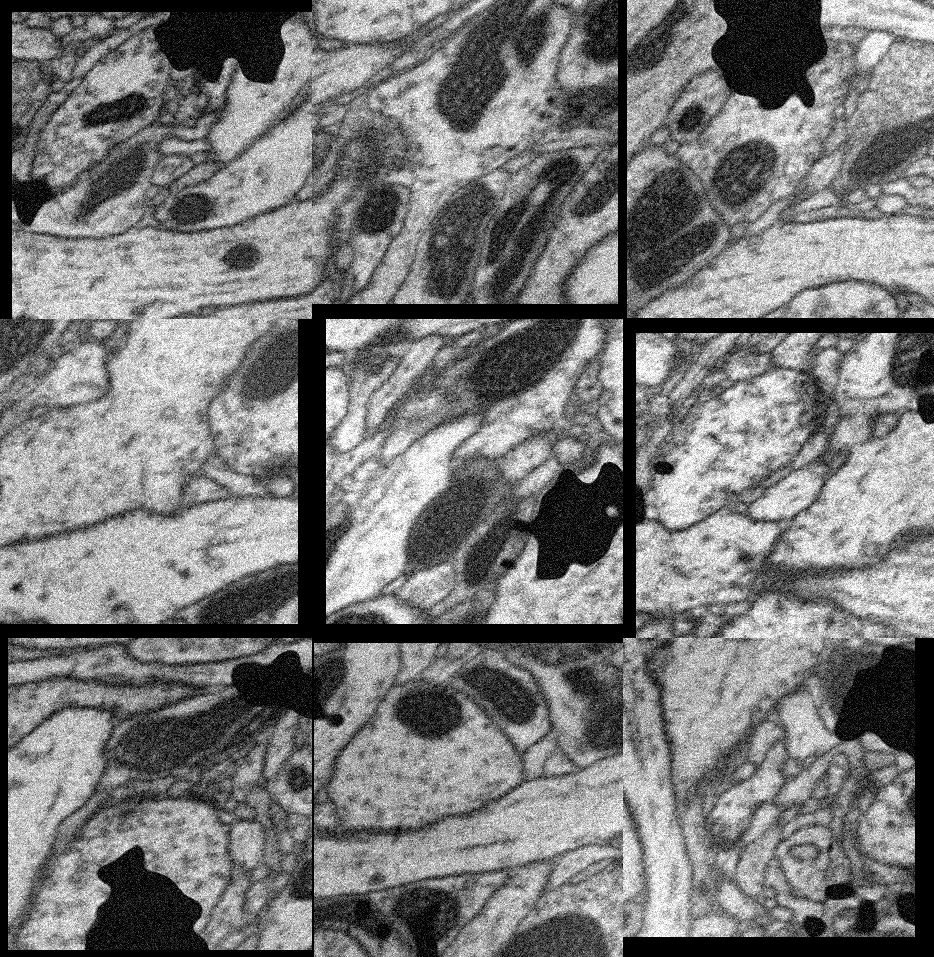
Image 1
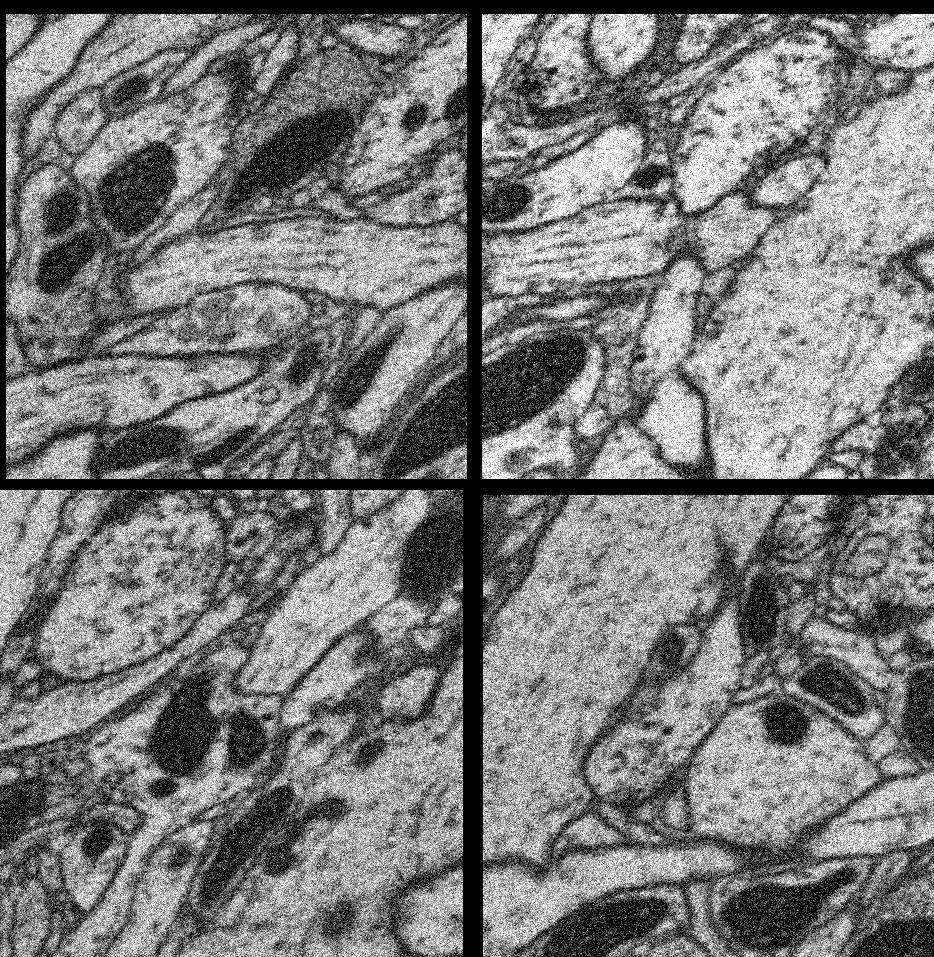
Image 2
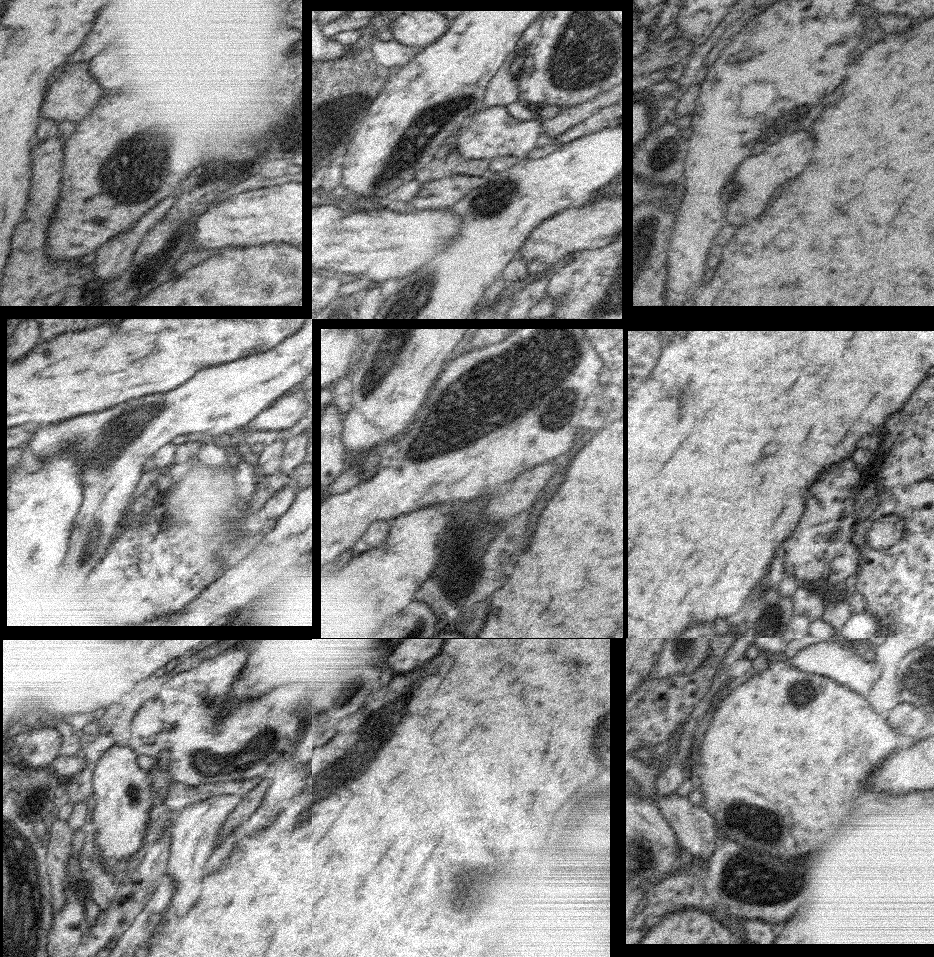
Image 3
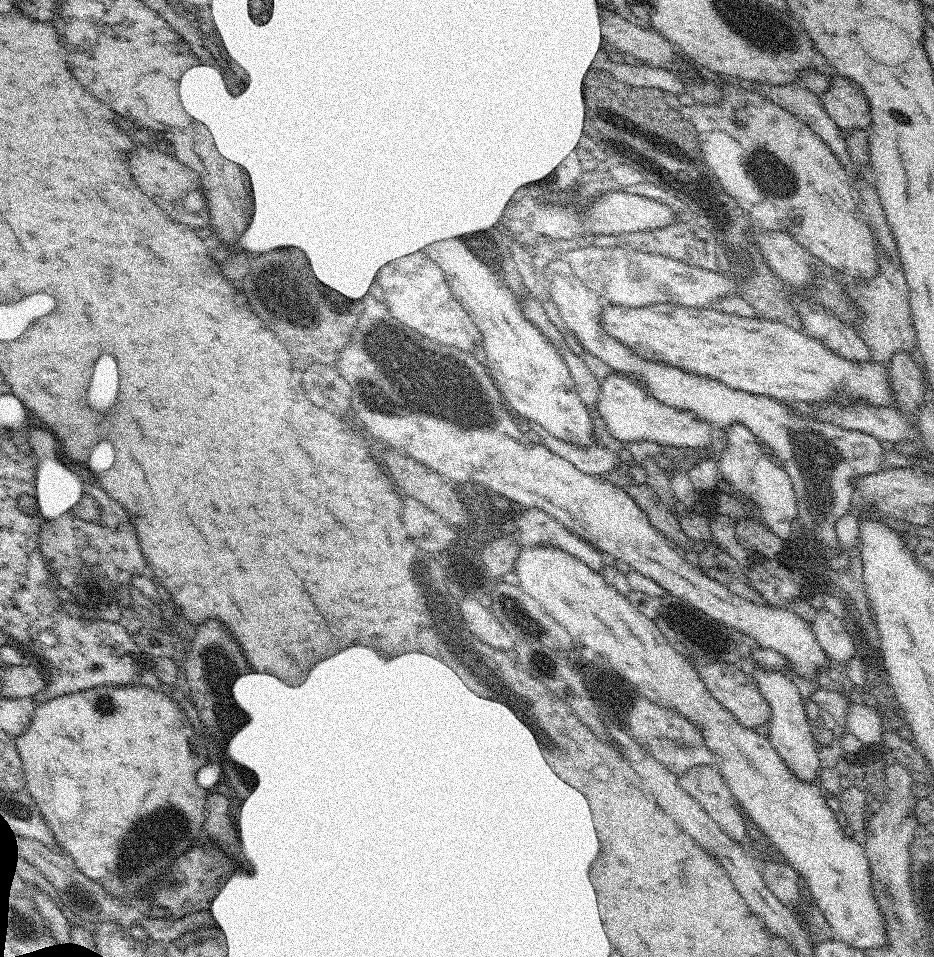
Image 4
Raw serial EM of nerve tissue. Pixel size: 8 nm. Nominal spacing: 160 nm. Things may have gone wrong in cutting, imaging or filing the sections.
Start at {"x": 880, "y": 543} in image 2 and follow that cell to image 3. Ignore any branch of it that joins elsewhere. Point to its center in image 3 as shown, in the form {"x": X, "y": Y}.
{"x": 885, "y": 531}

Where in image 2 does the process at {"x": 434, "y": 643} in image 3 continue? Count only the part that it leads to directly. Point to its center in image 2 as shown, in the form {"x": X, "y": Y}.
{"x": 405, "y": 693}

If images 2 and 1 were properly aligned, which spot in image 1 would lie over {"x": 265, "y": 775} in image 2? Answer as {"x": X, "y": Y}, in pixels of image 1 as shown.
{"x": 576, "y": 110}

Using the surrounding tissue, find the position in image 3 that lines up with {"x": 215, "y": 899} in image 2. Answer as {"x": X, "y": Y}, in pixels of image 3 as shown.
{"x": 222, "y": 889}

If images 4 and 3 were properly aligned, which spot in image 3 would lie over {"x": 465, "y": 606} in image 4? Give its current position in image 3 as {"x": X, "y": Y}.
{"x": 477, "y": 616}

